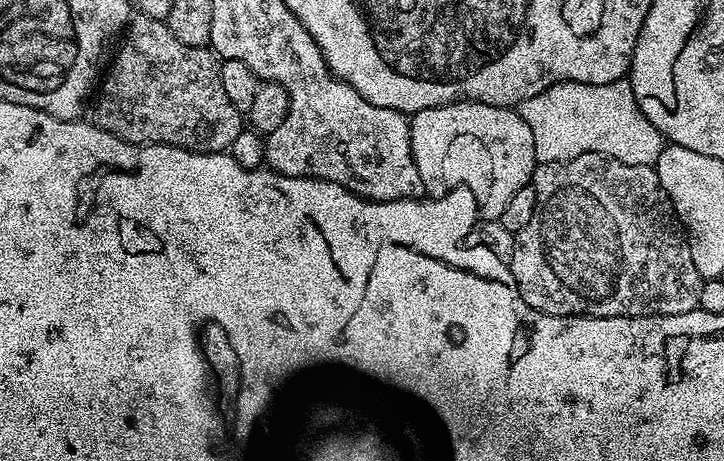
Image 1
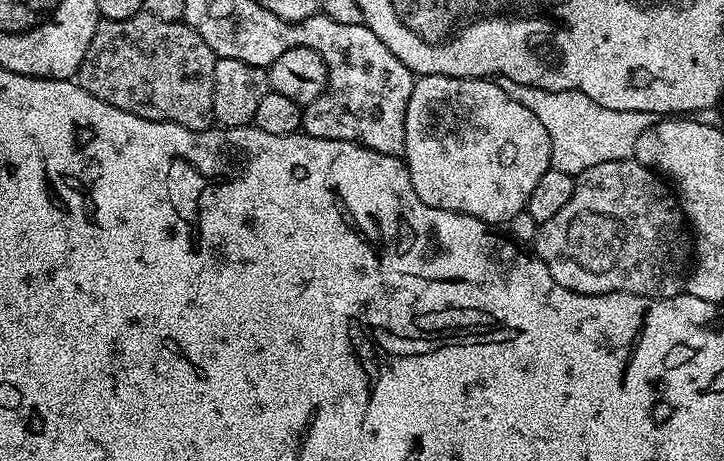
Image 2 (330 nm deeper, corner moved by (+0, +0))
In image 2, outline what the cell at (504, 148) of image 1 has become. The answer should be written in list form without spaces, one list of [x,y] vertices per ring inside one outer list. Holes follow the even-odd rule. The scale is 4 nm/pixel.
[[[421,76],[413,83],[410,106],[406,106],[406,146],[402,159],[408,166],[414,194],[418,194],[418,198],[422,198],[426,206],[461,212],[493,226],[504,226],[510,218],[514,218],[514,214],[527,209],[530,193],[538,183],[538,178],[542,178],[542,174],[546,174],[552,167],[552,147],[550,134],[546,134],[546,126],[542,126],[542,122],[538,122],[538,118],[534,118],[534,114],[530,114],[526,106],[514,102],[514,98],[510,98],[510,94],[506,94],[506,90],[502,90],[495,79],[478,76]]]

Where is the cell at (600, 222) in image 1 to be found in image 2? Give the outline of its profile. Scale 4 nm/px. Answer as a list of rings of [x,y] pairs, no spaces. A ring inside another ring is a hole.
[[[634,158],[611,160],[598,162],[598,166],[590,166],[590,170],[576,177],[570,202],[554,218],[537,227],[534,252],[548,267],[554,282],[571,292],[595,296],[625,292],[661,300],[685,291],[690,271],[690,232],[679,199],[653,169]]]

